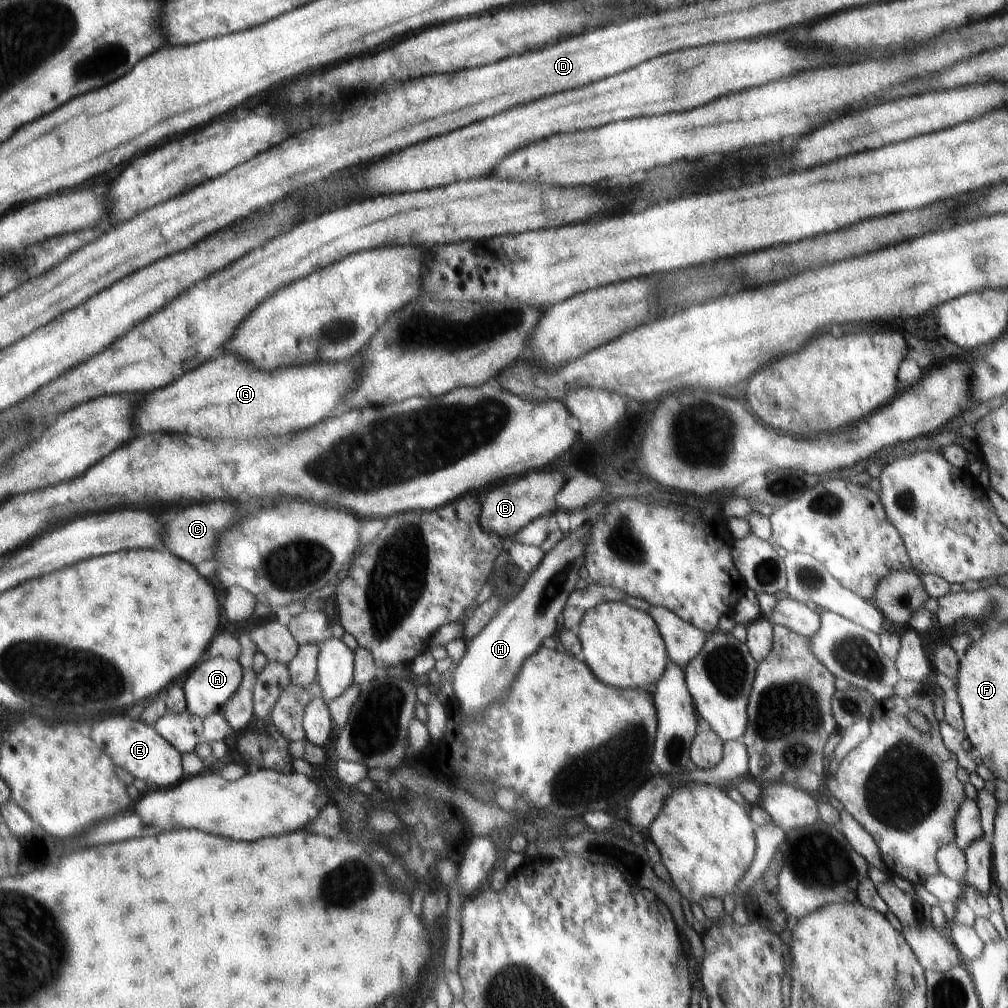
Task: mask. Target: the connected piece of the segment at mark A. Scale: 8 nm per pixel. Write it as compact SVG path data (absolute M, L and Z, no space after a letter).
M225 656L208 657L199 664L184 682L183 691L187 700L187 711L201 718L222 711L223 706L239 690L243 682L245 670L238 660L228 660Z

